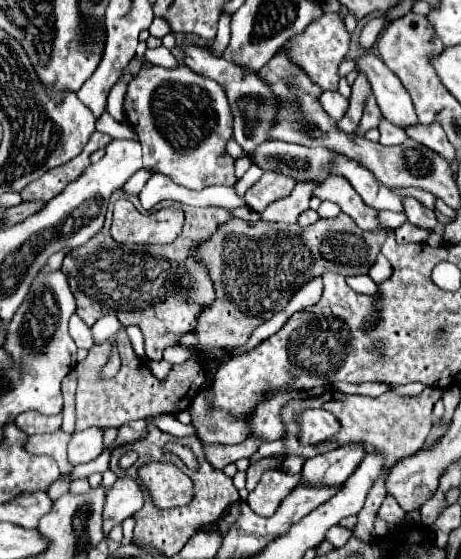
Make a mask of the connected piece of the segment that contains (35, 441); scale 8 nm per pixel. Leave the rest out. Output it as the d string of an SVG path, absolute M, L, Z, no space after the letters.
M57 430L53 434L41 434L41 436L29 436L25 450L29 454L45 454L45 456L53 456L59 464L61 474L69 474L73 470L73 466L67 460L67 444L71 440L71 434Z

